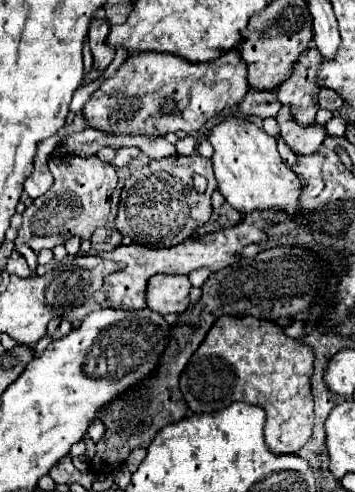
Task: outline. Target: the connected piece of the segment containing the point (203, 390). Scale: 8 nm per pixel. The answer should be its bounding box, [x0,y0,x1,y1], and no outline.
[181,316,315,454]

